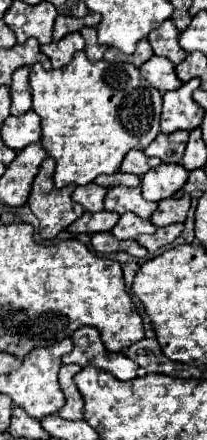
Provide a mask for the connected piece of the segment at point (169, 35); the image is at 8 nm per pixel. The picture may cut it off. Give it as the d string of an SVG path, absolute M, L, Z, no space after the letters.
M170 20L162 22L156 30L152 30L152 34L148 34L148 42L154 54L164 56L174 64L180 64L186 58L186 52L178 44L178 34L180 32L176 30L176 26Z

